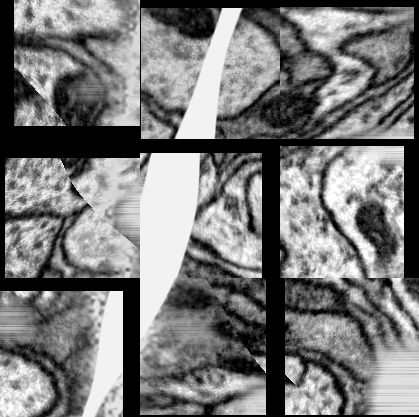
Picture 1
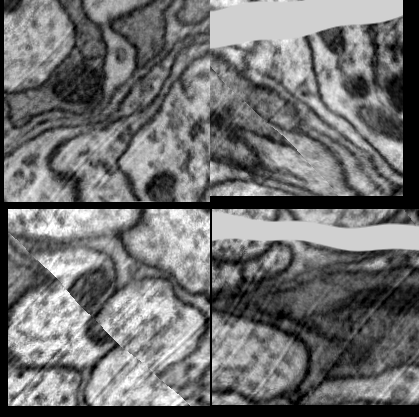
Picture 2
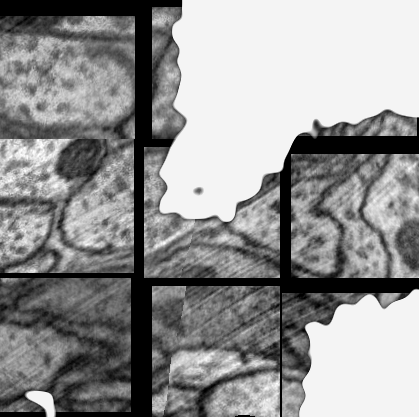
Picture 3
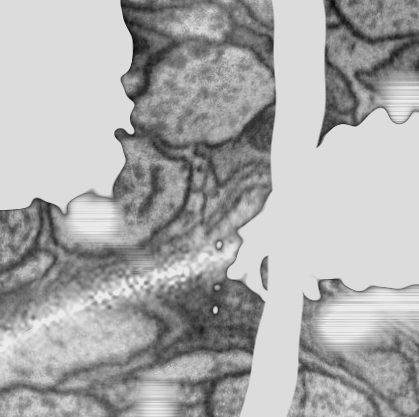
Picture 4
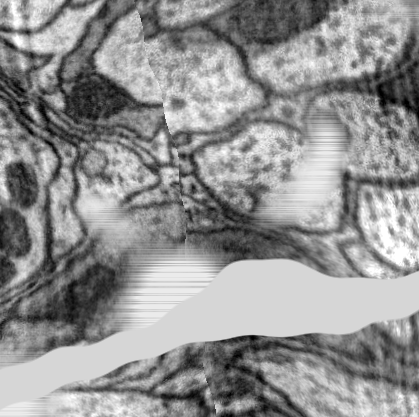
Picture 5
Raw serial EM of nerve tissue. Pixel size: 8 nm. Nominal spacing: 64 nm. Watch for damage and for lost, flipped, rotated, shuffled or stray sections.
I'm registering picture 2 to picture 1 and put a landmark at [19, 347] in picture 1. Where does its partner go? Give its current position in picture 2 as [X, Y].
[255, 315]

